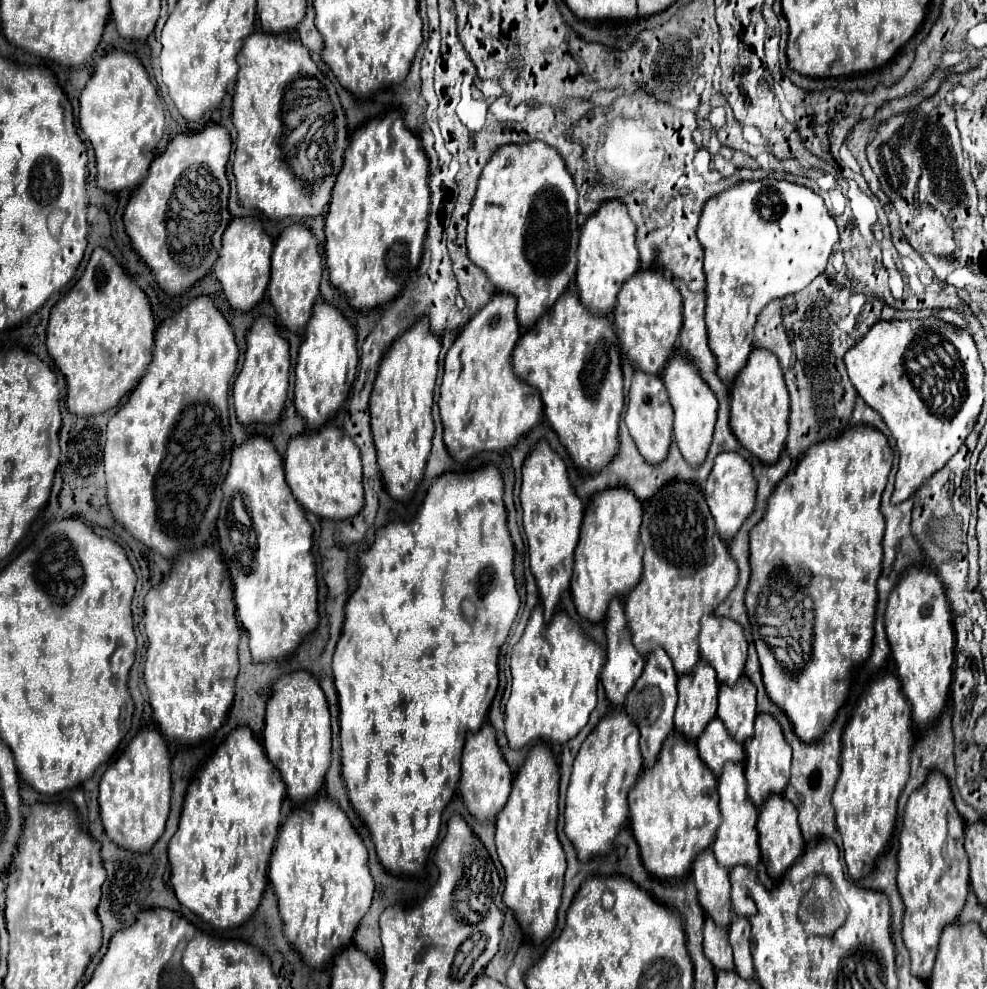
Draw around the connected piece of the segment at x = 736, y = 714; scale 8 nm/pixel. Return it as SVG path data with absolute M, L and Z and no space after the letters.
M741 676L741 680L735 686L723 684L719 692L717 716L729 728L729 734L743 746L745 740L753 734L753 724L757 716L755 694L757 688L747 676Z

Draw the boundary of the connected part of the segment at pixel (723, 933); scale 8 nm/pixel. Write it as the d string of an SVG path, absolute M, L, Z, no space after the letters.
M705 920L705 938L703 938L703 948L705 956L713 962L717 970L733 970L733 952L729 948L729 934L727 930L715 926L713 920Z

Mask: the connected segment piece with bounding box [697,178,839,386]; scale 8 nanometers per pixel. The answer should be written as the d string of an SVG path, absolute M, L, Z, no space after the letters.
M759 178L747 180L739 186L733 186L717 196L713 196L701 214L697 236L705 250L705 276L707 276L707 333L709 348L717 360L717 372L725 384L733 384L737 372L745 366L751 350L753 350L753 328L757 314L761 308L787 294L795 294L803 290L813 278L817 278L825 266L833 248L839 240L839 228L831 218L823 198L815 194L809 186Z

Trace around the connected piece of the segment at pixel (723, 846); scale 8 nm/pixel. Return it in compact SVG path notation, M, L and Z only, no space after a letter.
M725 764L725 772L719 778L719 806L723 814L723 822L717 830L717 838L713 842L713 852L717 862L731 870L739 864L755 866L759 862L759 838L757 838L757 816L759 810L753 806L753 802L747 802L747 782L745 782L745 764Z

